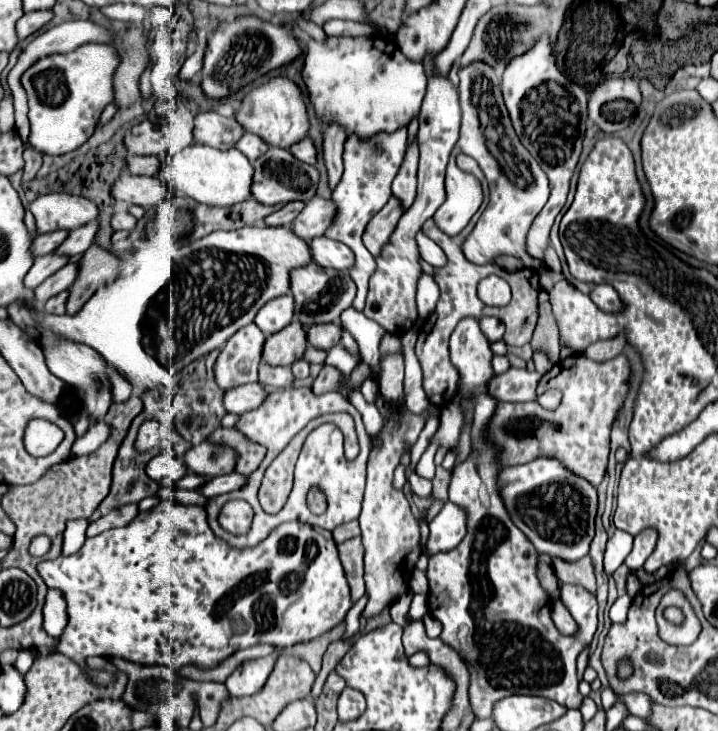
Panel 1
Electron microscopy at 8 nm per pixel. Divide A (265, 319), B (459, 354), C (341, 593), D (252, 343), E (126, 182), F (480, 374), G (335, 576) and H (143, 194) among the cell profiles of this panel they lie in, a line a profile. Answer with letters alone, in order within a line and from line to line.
A
B F
C G
D
E H

